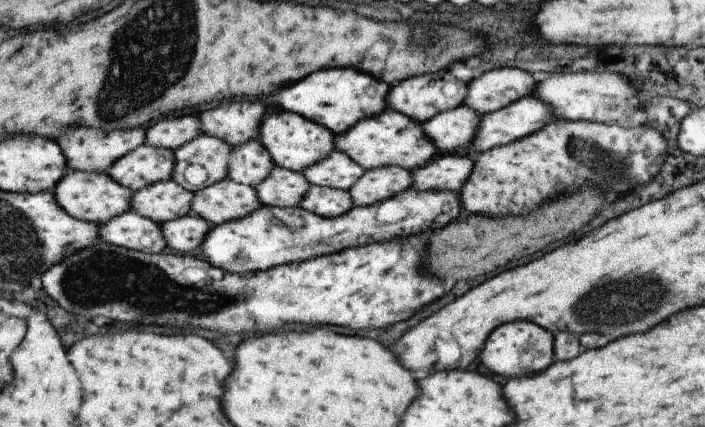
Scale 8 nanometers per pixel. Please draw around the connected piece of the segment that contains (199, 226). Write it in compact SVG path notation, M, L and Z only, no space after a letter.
M191 212L187 216L160 225L160 230L166 246L184 255L202 245L202 240L206 238L211 227L213 226L206 220Z

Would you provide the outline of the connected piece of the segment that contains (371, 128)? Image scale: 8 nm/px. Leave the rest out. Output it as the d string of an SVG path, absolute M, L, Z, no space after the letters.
M386 109L378 116L362 118L346 133L335 136L336 149L344 152L362 168L371 170L379 167L401 167L406 170L423 168L436 154L436 146L422 132L419 122L408 116Z

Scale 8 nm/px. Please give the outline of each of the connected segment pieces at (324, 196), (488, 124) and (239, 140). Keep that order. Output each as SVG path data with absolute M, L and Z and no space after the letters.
M311 185L299 207L318 216L333 218L346 214L354 206L348 191Z
M530 94L500 110L484 115L479 124L479 129L475 133L475 139L471 141L471 146L467 147L467 151L459 152L468 153L471 157L474 157L476 154L491 149L492 147L510 144L512 141L538 132L547 124L550 124L552 120L554 120L554 114L552 114L550 106L543 103L543 100L534 94Z
M232 102L202 114L198 120L202 135L218 138L232 147L258 139L262 120L268 112L260 102Z

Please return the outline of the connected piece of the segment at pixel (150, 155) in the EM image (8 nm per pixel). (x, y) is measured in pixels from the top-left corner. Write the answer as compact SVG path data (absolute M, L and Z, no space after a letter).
M143 143L133 152L122 156L122 159L116 160L108 168L107 174L134 193L150 184L171 180L173 171L174 151Z

